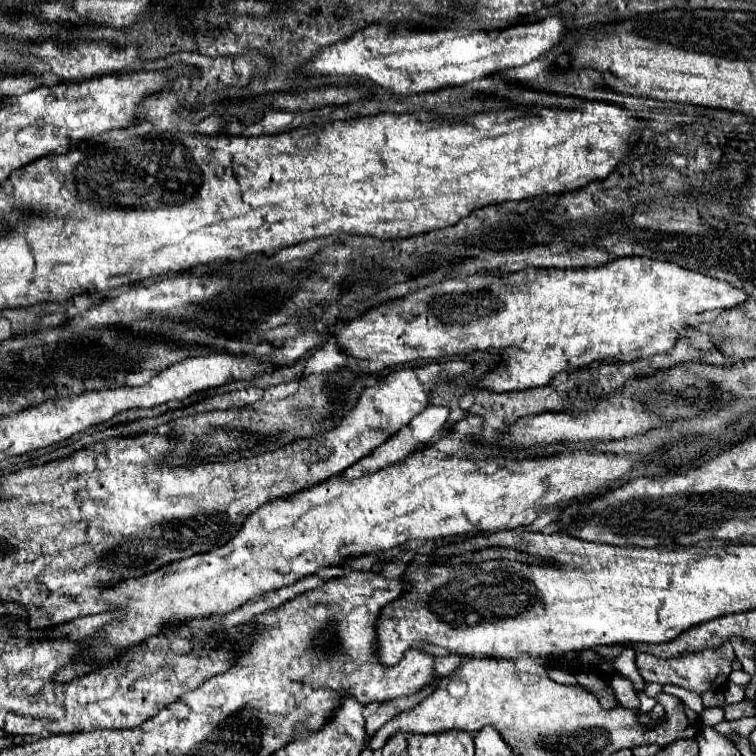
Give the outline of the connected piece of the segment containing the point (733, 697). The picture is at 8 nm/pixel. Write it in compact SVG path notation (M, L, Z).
M726 685L726 691L724 691L724 697L726 697L726 703L736 703L736 701L742 701L744 695L746 695L746 687L748 685Z

